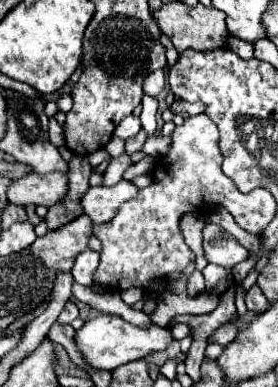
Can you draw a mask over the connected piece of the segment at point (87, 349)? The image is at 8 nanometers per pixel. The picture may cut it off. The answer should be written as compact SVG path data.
M99 314L97 318L89 320L83 324L83 328L77 330L75 336L77 348L85 356L85 360L99 370L115 370L117 366L123 366L127 362L145 358L153 352L167 350L167 346L173 342L171 330L167 326L155 326L151 324L149 328L139 328L129 322L125 322L119 316L109 316L109 314Z

